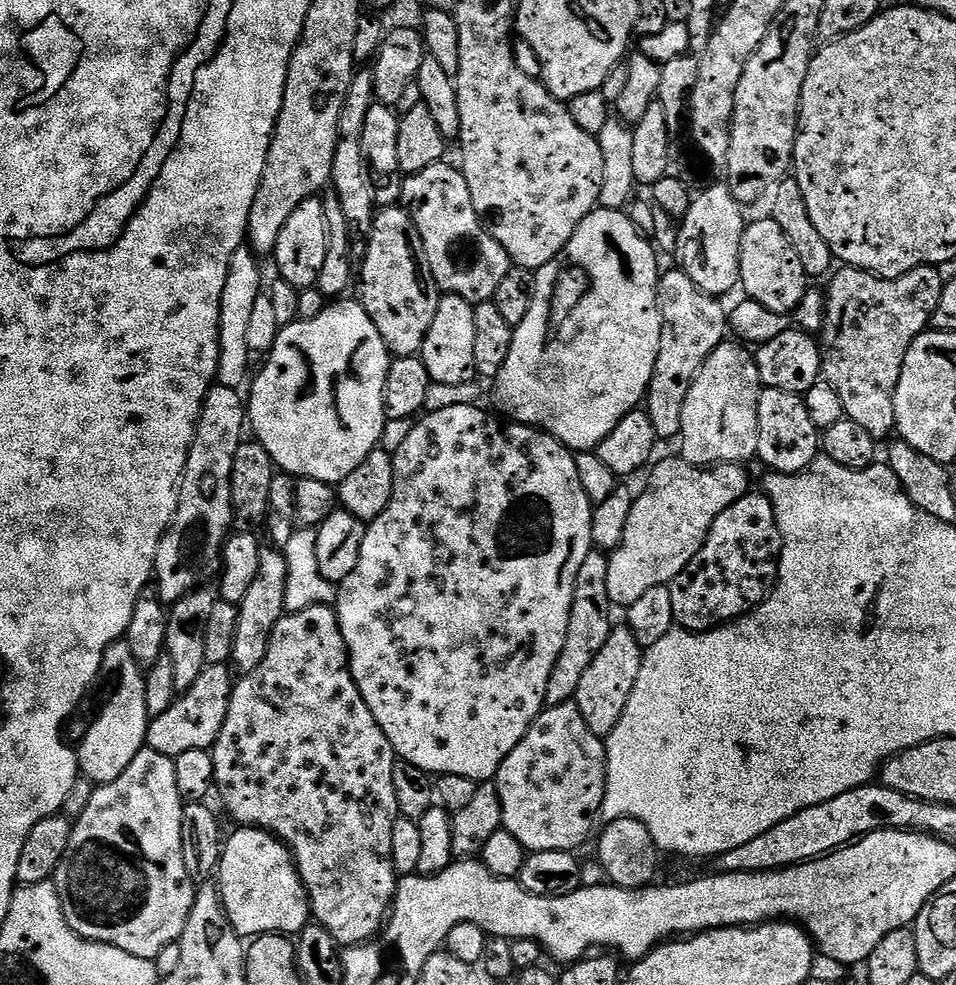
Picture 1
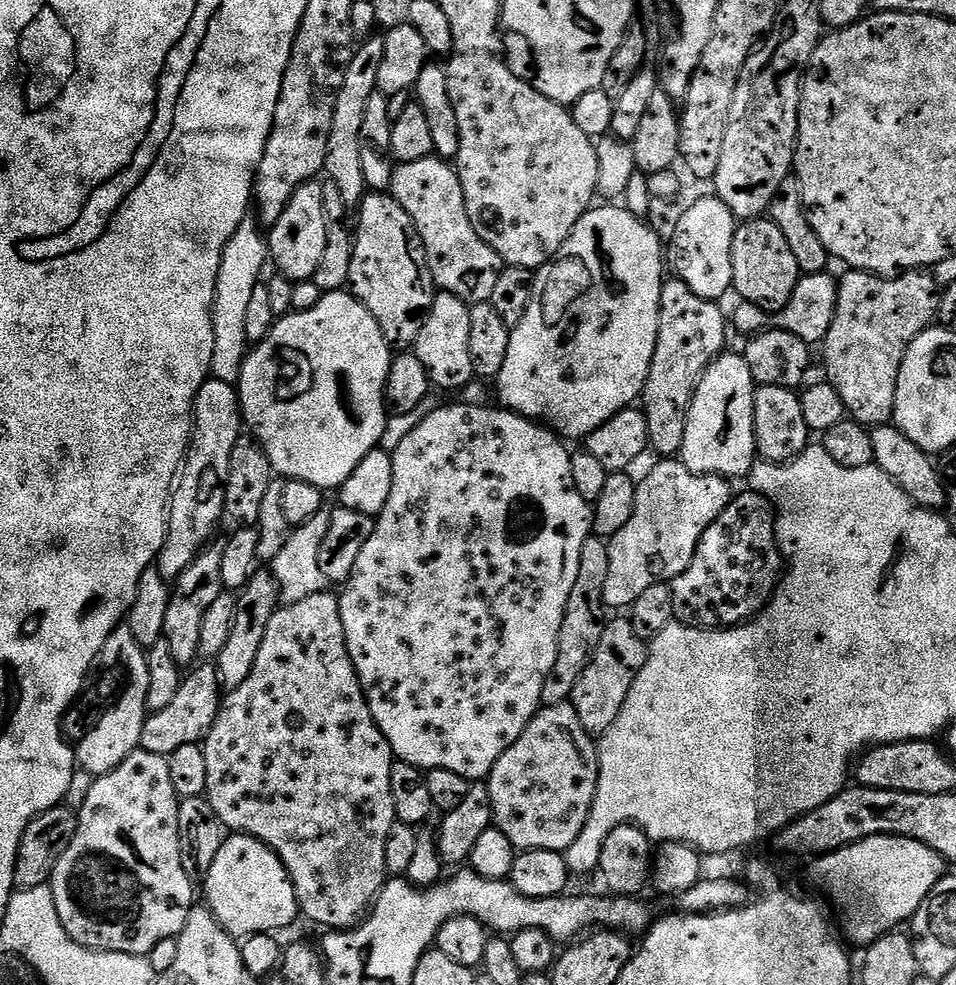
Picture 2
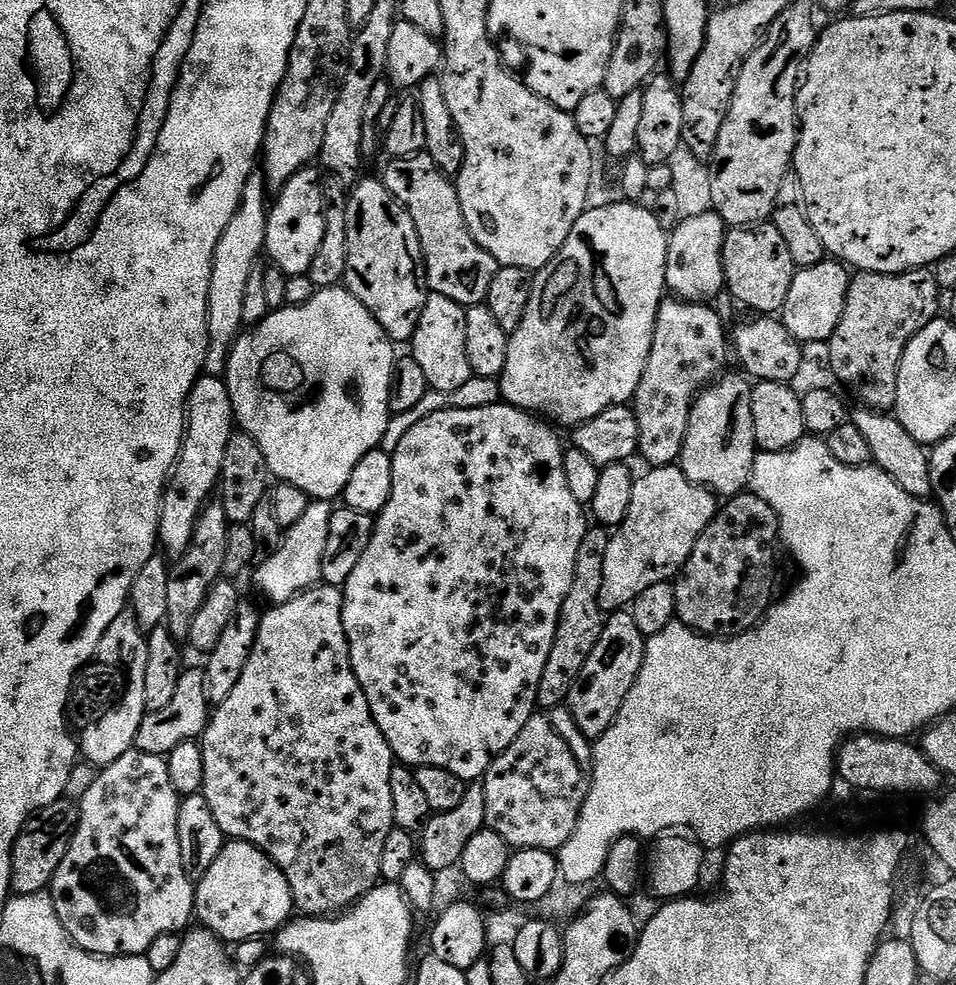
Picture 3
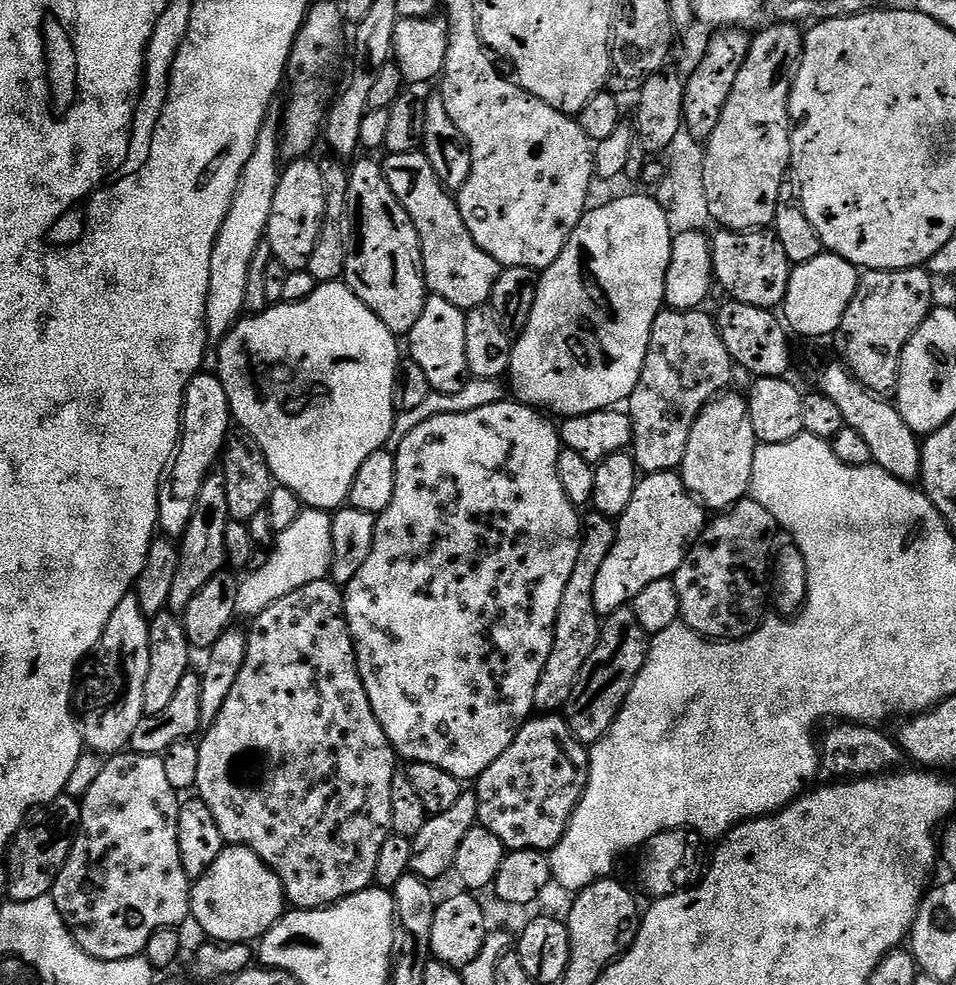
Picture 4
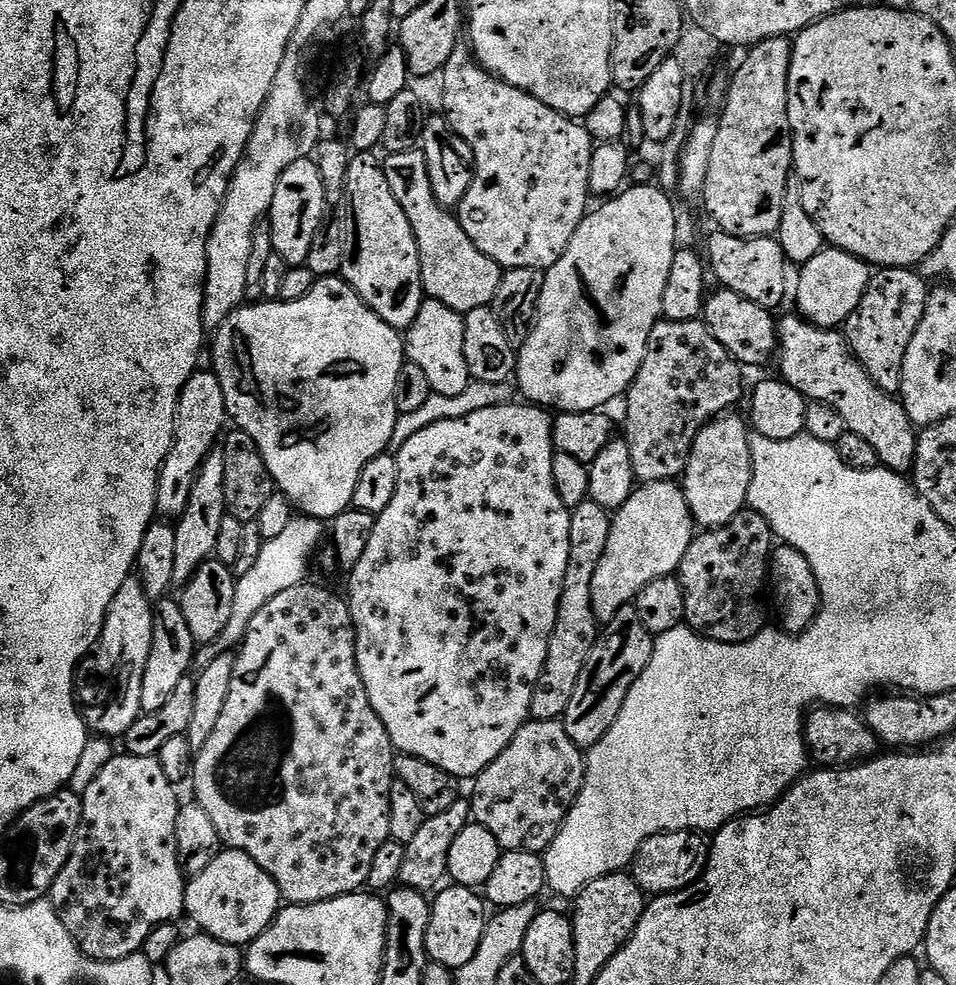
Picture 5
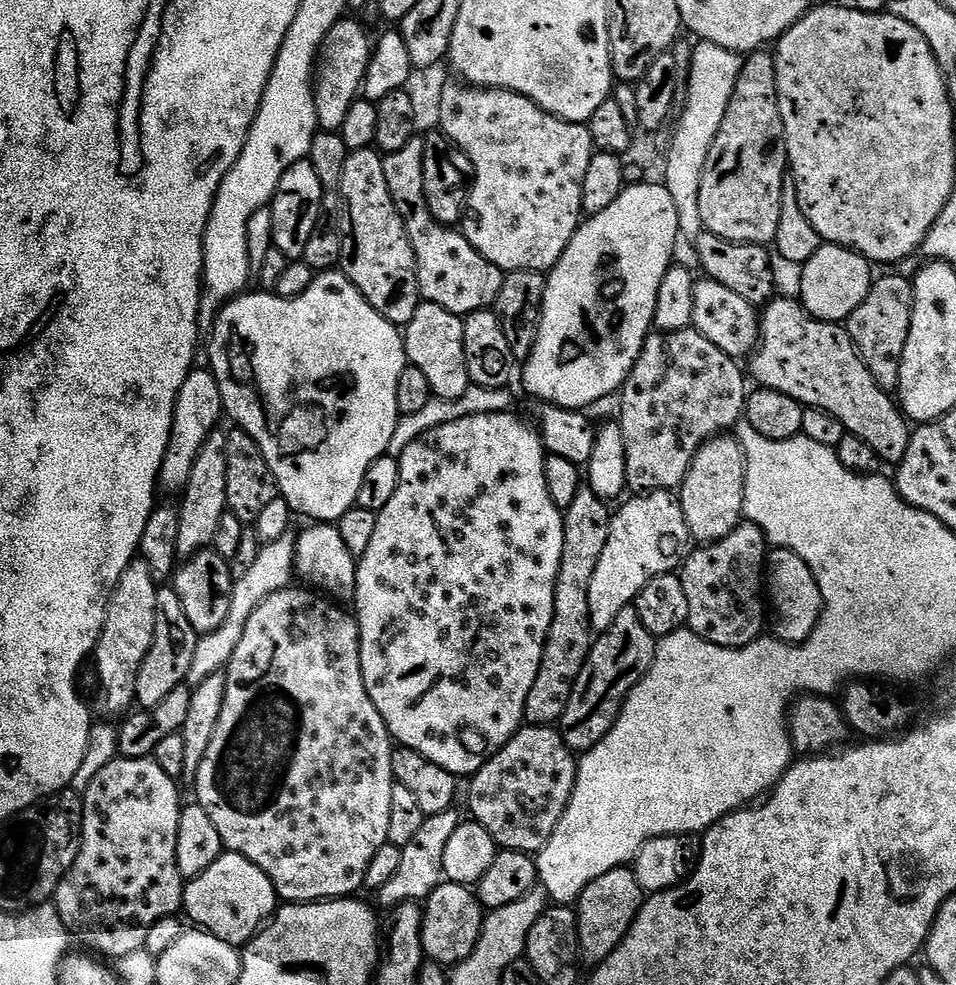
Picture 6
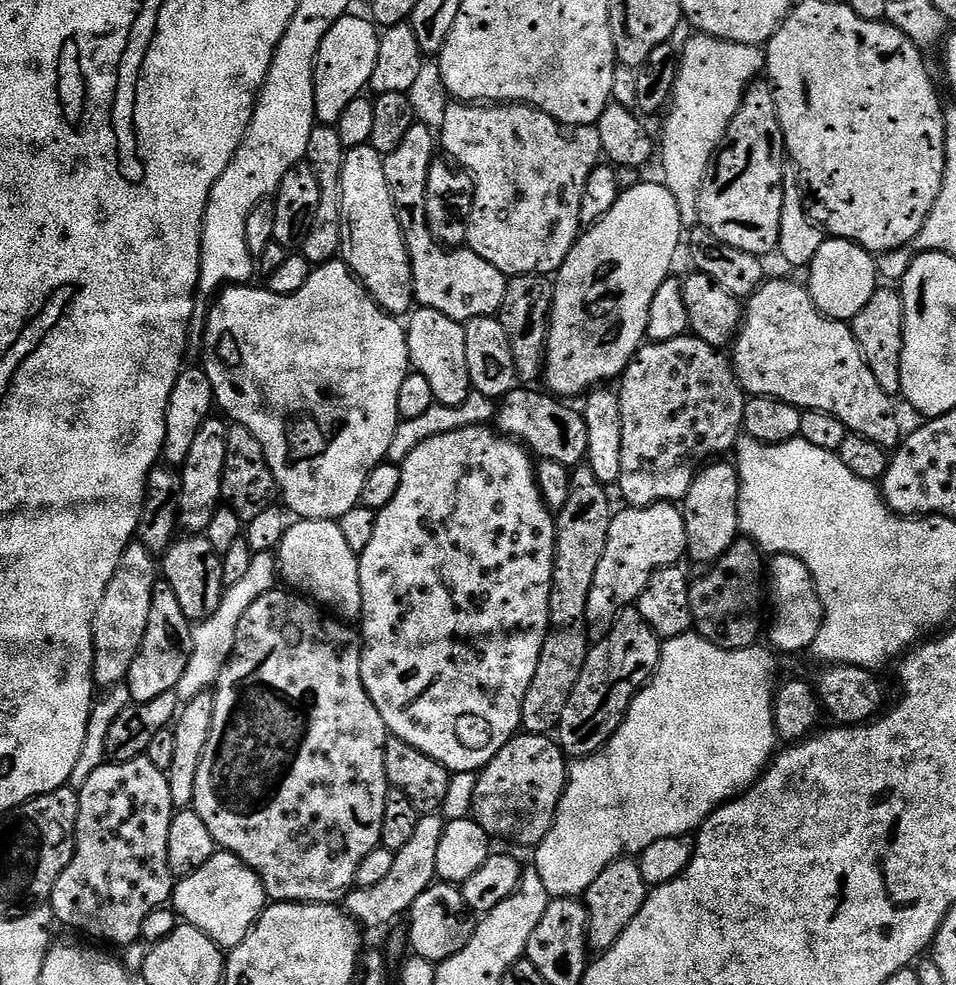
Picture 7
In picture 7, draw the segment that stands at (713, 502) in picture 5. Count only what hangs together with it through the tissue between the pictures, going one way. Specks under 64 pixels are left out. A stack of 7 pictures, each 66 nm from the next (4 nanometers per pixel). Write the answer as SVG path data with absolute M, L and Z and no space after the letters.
M708 462L696 473L694 482L682 502L684 525L688 535L687 559L700 566L715 564L741 535L738 498L740 497L740 473L735 463Z

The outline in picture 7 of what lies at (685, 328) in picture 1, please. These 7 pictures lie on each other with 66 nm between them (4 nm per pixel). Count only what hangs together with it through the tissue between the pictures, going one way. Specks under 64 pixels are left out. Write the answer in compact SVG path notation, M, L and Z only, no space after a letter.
M685 334L678 338L670 338L670 342L657 340L645 342L639 350L632 355L632 361L626 366L624 375L619 377L618 395L620 409L622 410L622 474L618 491L624 495L624 504L634 508L645 508L651 504L666 504L669 502L683 502L690 486L694 482L696 473L709 458L720 458L723 452L731 453L735 449L736 441L744 431L744 401L746 393L738 382L736 372L732 369L732 361L721 349L710 346L710 342L702 342L702 338Z

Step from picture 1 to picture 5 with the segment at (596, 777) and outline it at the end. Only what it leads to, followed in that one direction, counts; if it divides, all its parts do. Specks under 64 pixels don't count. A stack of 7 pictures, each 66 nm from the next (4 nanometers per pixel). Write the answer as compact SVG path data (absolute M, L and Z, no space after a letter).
M529 719L514 734L510 746L474 777L472 820L486 826L505 852L543 854L582 790L585 763L585 753L570 742L560 720Z

